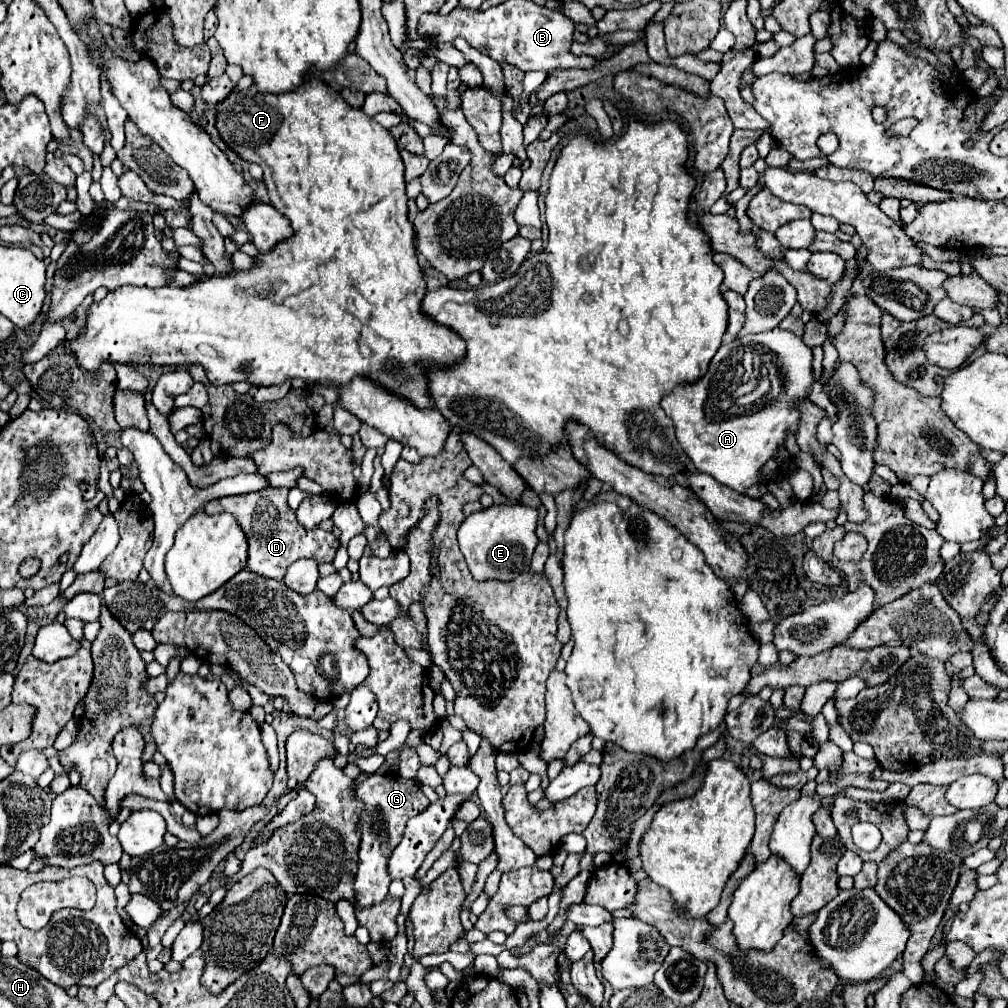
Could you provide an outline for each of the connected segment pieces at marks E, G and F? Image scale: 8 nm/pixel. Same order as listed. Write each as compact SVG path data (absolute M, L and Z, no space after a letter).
M516 503L516 505L490 505L478 513L472 513L460 525L460 549L466 557L470 573L476 581L512 581L514 577L530 571L532 553L538 545L536 537L538 509Z
M372 775L364 783L358 785L356 799L364 803L364 815L358 817L358 833L360 833L360 849L358 849L358 871L354 877L354 893L356 907L374 907L380 905L388 893L390 877L388 877L388 857L394 847L402 841L404 827L408 819L428 809L430 801L422 793L420 785L414 779L404 779L400 775Z
M308 75L308 81L296 93L280 93L276 97L268 97L268 93L256 93L256 89L246 91L232 91L232 97L226 97L218 105L218 119L216 127L222 135L222 139L238 153L242 159L250 163L258 163L264 169L264 183L268 187L270 203L284 211L284 217L290 219L292 225L292 237L280 241L272 251L258 253L254 257L254 267L248 271L236 271L230 275L214 275L204 277L188 287L120 287L116 291L110 291L102 301L94 301L88 309L86 327L82 333L78 333L76 339L64 339L62 345L70 349L72 357L76 359L78 367L84 371L94 373L102 363L122 363L130 367L138 365L204 365L206 375L210 377L210 383L214 385L230 385L236 381L248 381L256 387L272 387L280 385L288 379L300 377L304 381L328 385L328 387L344 387L354 377L366 377L374 381L376 385L388 389L388 393L394 393L396 397L402 397L416 405L418 409L434 409L434 401L428 393L428 371L422 363L432 363L436 367L454 367L466 357L466 341L460 339L458 333L454 333L450 327L440 325L430 315L422 311L422 299L428 293L424 273L418 265L418 249L416 249L416 233L414 225L408 221L408 195L406 195L406 181L404 181L404 163L400 159L400 151L396 147L396 141L392 135L378 125L372 117L366 117L360 109L352 109L338 91L334 91L326 81L322 81L318 75Z

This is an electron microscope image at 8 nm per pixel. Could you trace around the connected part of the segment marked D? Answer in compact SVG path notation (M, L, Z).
M262 489L246 495L232 495L232 497L222 497L214 499L208 505L204 505L204 511L208 515L218 515L218 513L232 513L234 519L240 523L240 527L246 533L248 539L248 565L246 569L268 577L282 581L286 575L286 569L302 557L314 559L318 563L332 563L336 549L338 549L338 539L332 533L326 533L322 529L306 531L298 525L294 509L288 505L288 493L290 489Z

